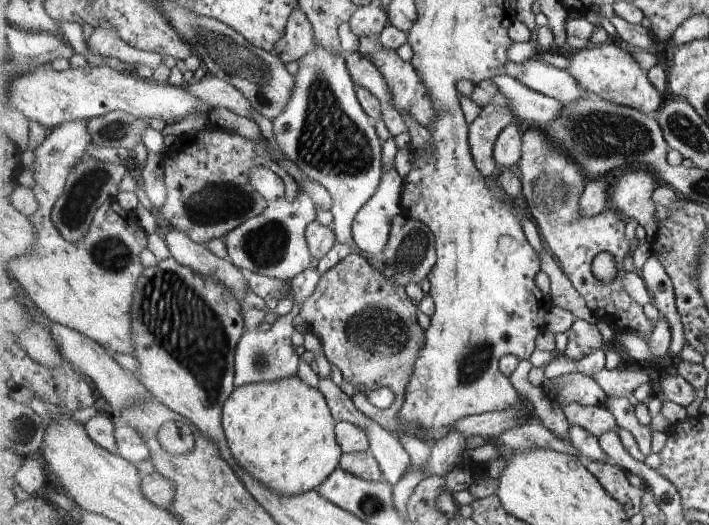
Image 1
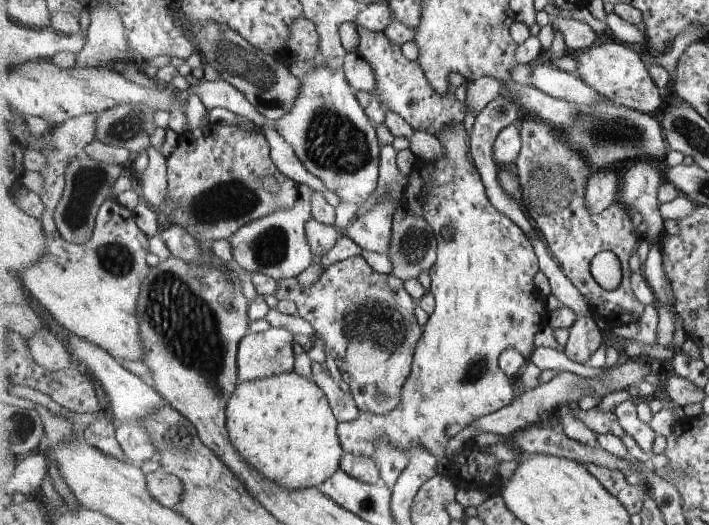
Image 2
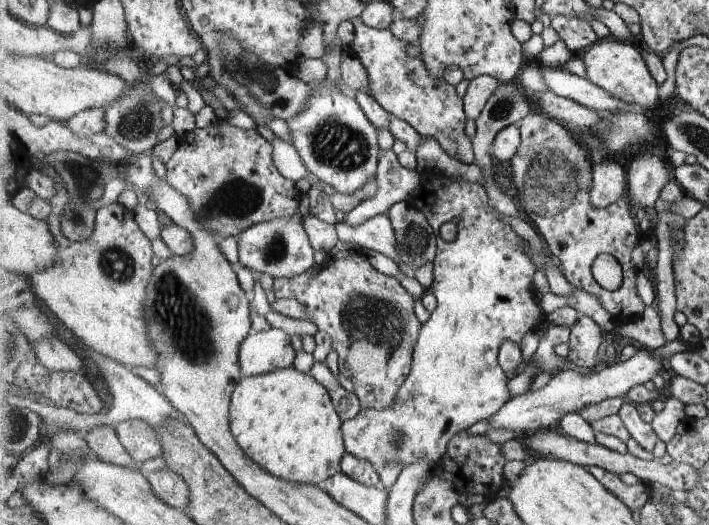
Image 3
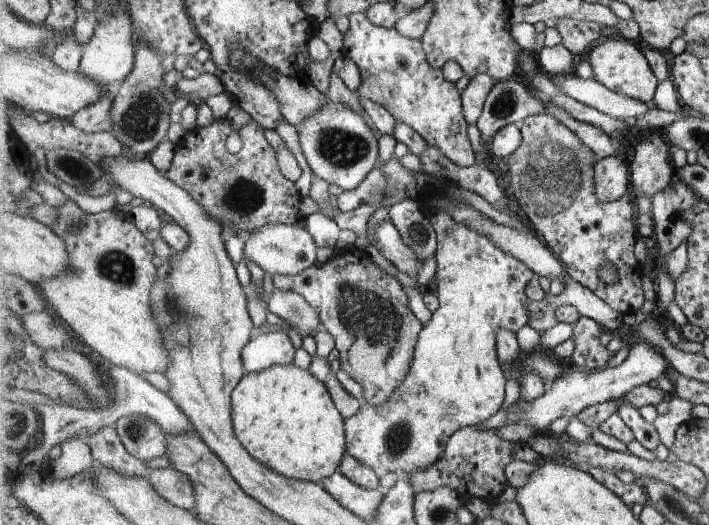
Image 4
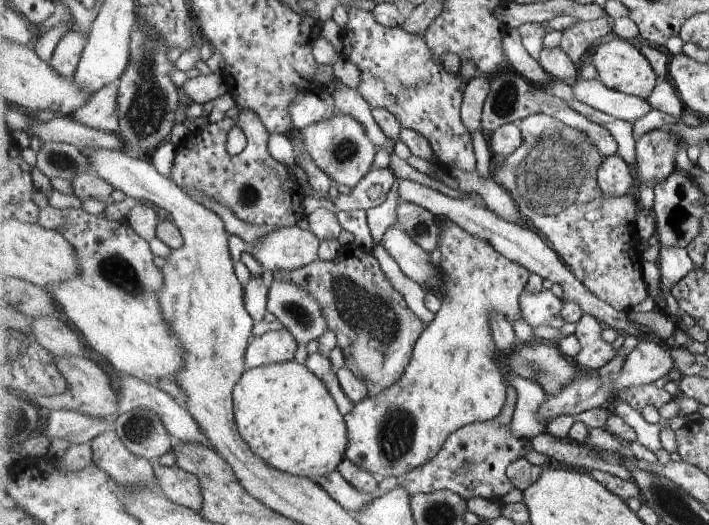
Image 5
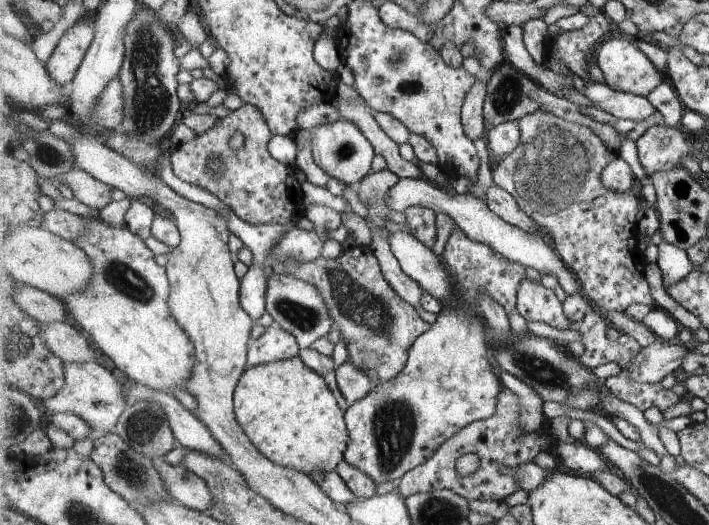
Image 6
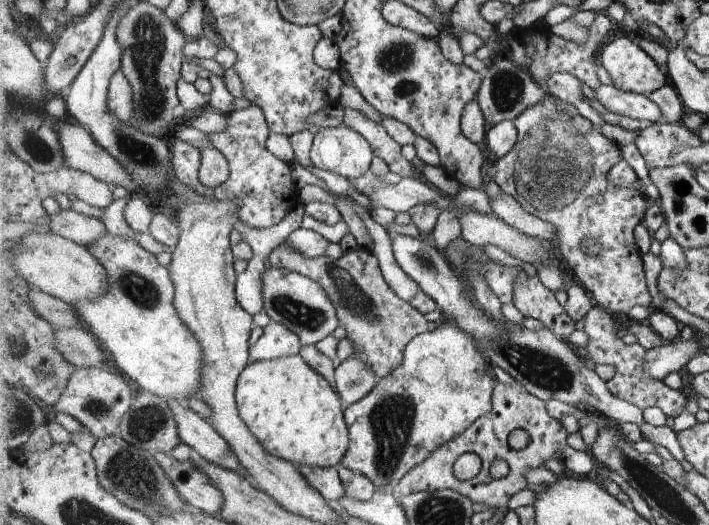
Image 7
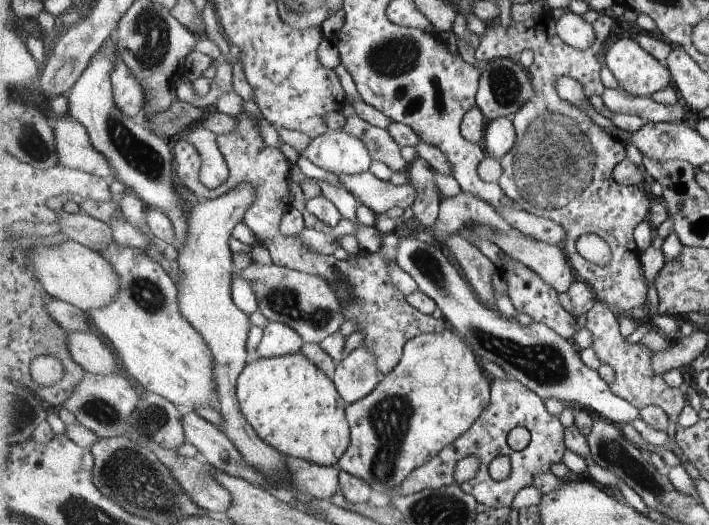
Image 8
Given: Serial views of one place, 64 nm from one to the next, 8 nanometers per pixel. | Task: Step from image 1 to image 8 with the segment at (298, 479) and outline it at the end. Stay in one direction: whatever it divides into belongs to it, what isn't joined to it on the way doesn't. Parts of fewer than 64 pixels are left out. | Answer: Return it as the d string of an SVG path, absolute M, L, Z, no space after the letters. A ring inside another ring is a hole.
M299 351L290 355L281 355L278 357L260 358L249 363L238 378L238 399L242 406L242 411L246 414L249 422L255 427L259 436L268 442L273 448L276 448L284 456L297 457L309 462L314 462L323 466L337 466L339 459L346 453L350 445L350 422L346 415L348 402L342 397L338 386L335 386L333 378L325 374L305 353Z

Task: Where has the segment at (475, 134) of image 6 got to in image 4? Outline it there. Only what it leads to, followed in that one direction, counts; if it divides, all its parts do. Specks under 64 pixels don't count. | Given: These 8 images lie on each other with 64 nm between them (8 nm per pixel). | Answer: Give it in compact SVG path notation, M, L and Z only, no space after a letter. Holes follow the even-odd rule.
M488 74L474 76L462 94L464 117L469 125L477 125L485 101L496 80Z

